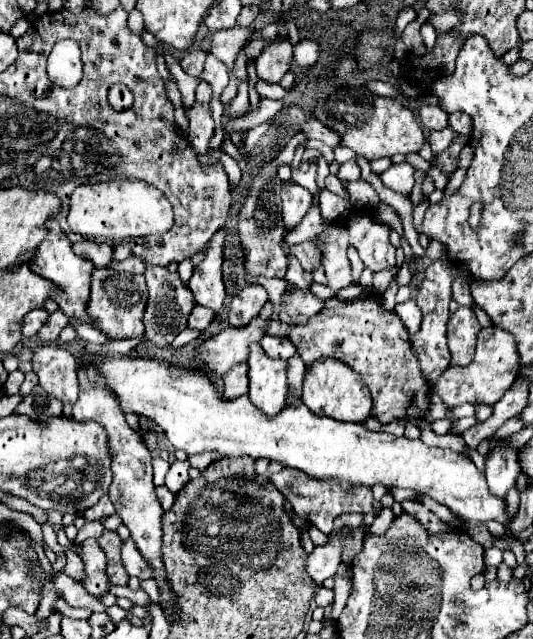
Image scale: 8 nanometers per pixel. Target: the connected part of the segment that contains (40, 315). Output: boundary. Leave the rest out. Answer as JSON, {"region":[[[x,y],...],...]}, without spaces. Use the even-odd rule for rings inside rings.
{"region":[[[37,308],[37,310],[31,310],[25,314],[23,318],[23,336],[33,336],[39,332],[41,324],[47,320],[47,310],[45,308]]]}

